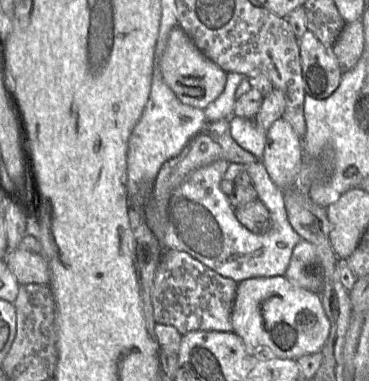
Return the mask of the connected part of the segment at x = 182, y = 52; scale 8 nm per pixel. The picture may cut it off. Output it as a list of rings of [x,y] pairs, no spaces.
[[[179,25],[169,34],[160,69],[164,82],[183,104],[202,110],[221,95],[226,85],[227,73],[206,57]]]

